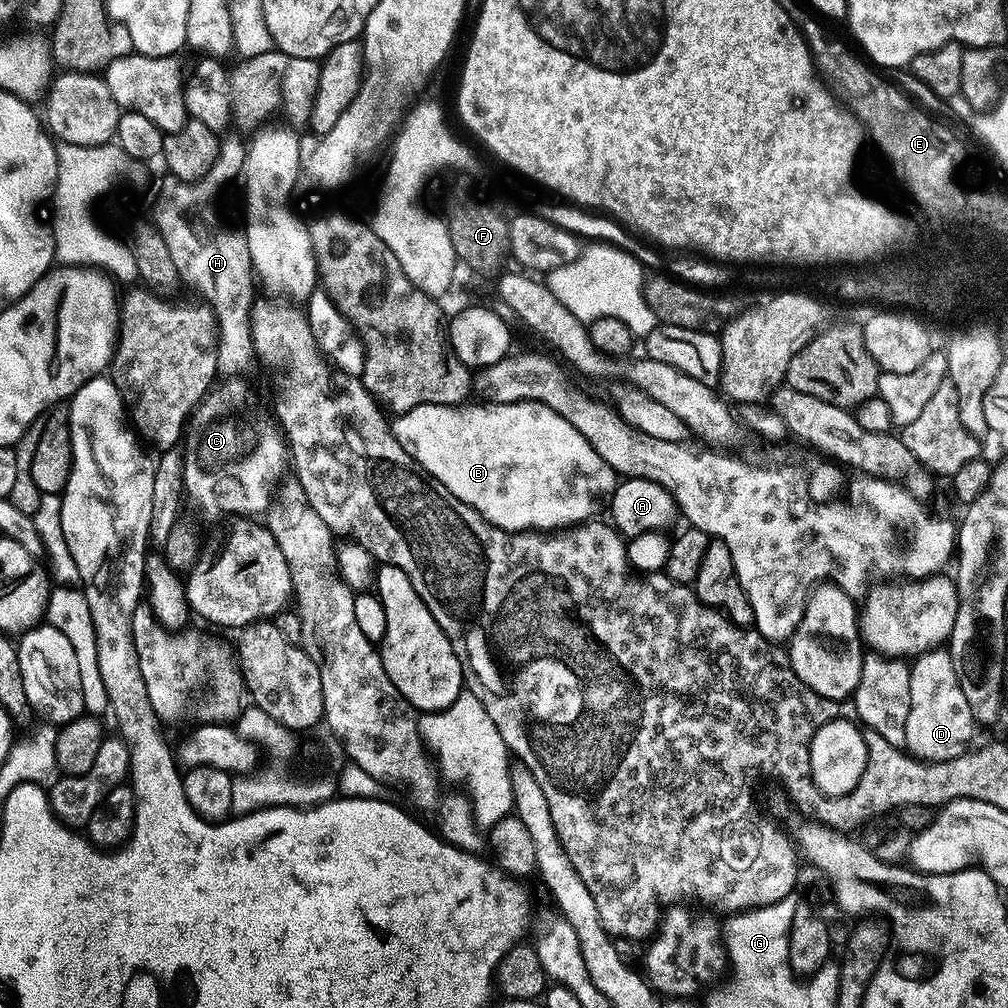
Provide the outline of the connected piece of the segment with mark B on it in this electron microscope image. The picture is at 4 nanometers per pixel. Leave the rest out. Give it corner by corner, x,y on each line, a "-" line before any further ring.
519,400
513,404
472,403
467,403
465,406
457,406
455,404
423,404
422,406
414,406
409,412
399,413
395,417
396,420
393,419
391,421
390,427
393,434
398,438
402,450
406,450
406,454
416,457
420,467
425,472
429,472
438,482
442,482
442,486
446,486
446,490
450,490
450,494
454,494
454,498
458,498
470,505
474,510
478,510
478,514
485,516
494,526
498,526
507,532
559,530
589,519
595,513
592,511
595,510
596,503
603,496
605,499
611,493
614,487
614,473
608,467
608,463
596,453
594,446
590,446
590,442
586,438
582,438
582,434
578,434
578,430
574,430
574,426
570,426
570,422
566,422
566,418
562,418
562,414
550,410
550,406
539,404
533,400

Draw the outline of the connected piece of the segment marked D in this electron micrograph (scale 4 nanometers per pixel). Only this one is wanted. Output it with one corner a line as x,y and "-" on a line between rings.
943,647
933,648
915,657
910,667
910,714
906,714
904,748
917,760
925,762
958,758
969,751
973,743
972,731
977,731
978,725
970,714
966,694
962,694
950,654

